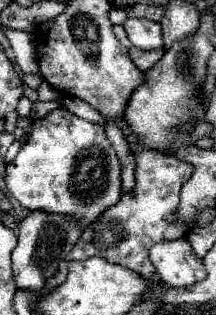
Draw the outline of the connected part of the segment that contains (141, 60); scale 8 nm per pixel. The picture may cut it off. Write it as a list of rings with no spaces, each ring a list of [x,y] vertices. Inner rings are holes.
[[[135,47],[129,49],[129,57],[131,57],[133,65],[135,65],[141,73],[145,73],[147,69],[151,69],[153,63],[159,61],[161,55],[163,55],[163,49],[155,49],[155,51],[143,51],[143,49],[135,49]]]

